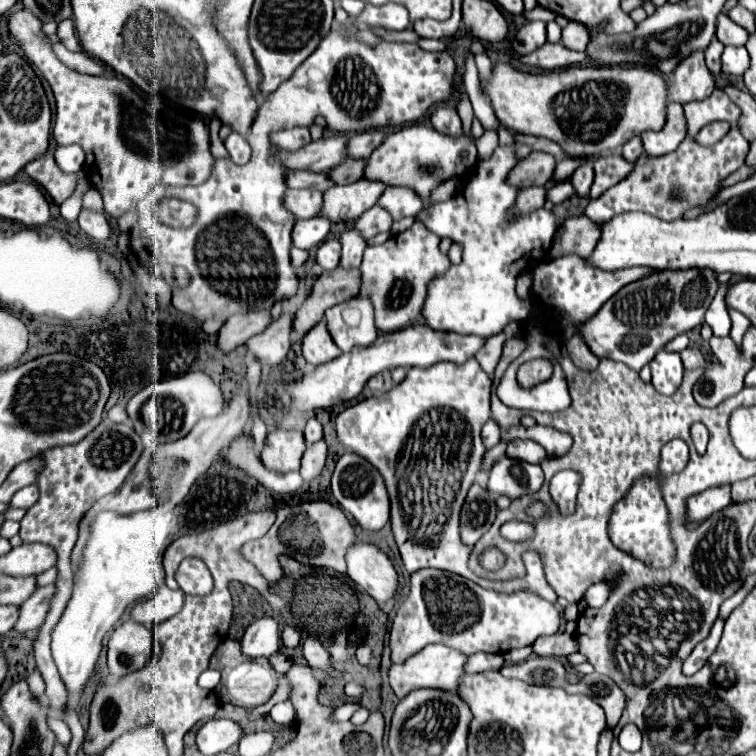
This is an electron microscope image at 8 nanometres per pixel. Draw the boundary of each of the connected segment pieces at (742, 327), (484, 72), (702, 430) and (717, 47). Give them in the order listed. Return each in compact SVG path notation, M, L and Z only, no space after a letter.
M728 309L728 313L730 313L730 319L732 319L732 337L736 337L734 343L740 343L742 335L750 327L750 321L742 313L738 313L736 309Z
M487 54L475 55L475 63L481 79L488 79L492 71L492 62Z
M694 423L690 433L692 433L692 441L694 441L694 447L696 447L698 455L704 455L706 445L708 445L708 429L706 429L706 425L702 425L702 423Z
M716 37L712 39L712 43L706 49L706 65L708 65L708 69L714 75L720 73L720 55L722 55L722 49L724 49L724 45Z

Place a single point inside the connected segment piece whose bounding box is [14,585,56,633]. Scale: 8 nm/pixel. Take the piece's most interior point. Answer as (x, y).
(33, 611)

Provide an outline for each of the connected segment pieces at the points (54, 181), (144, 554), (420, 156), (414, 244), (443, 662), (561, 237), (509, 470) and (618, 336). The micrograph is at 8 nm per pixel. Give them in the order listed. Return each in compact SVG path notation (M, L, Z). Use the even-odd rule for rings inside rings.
M46 153L44 157L38 157L36 161L28 163L28 165L24 167L24 171L28 173L30 179L34 179L36 183L40 183L58 205L72 195L78 177L84 175L82 171L76 173L76 175L66 175L66 173L62 173L50 153Z
M158 507L130 515L102 511L94 517L82 565L74 575L72 599L52 631L52 657L70 695L78 697L84 693L96 669L102 639L122 617L124 609L164 583L162 557L172 541L164 541L160 537L162 531L168 533L168 511ZM124 517L128 517L126 527L122 527Z
M418 121L412 125L404 125L402 129L390 133L386 141L368 157L368 169L364 169L364 179L372 181L384 181L386 185L408 185L410 189L416 189L420 197L424 197L428 207L428 195L430 191L448 177L462 177L472 169L476 163L476 139L472 135L460 133L456 137L444 135L436 131L430 123Z
M416 221L408 231L364 251L364 261L360 265L364 285L360 287L360 293L372 297L376 325L380 331L396 331L420 321L420 305L424 303L428 281L434 275L448 271L450 265L448 255L440 253L438 245L440 237L436 237Z
M440 643L428 645L416 655L412 655L410 659L406 659L404 663L390 667L390 687L394 689L398 699L406 697L412 689L418 689L418 687L440 687L440 689L456 691L460 685L460 677L466 673L464 671L466 663L468 663L468 655L454 647L440 645Z
M586 215L566 219L564 225L556 231L554 243L548 251L550 259L558 259L562 255L578 255L582 259L588 259L600 241L602 229L600 225L594 225Z
M502 457L492 465L488 491L516 499L520 495L536 493L542 487L542 483L544 483L544 473L540 465Z
M668 269L668 271L658 271L658 273L654 271L642 277L640 281L632 281L624 285L624 289L620 289L620 293L616 293L616 297L612 297L612 301L608 301L608 305L604 305L604 309L600 309L600 313L596 313L592 321L588 321L588 325L580 325L578 329L586 345L596 357L622 361L628 367L640 371L644 365L652 361L652 357L660 349L664 349L664 345L670 339L674 339L676 335L688 333L694 327L700 327L704 323L706 309L710 307L716 291L718 291L718 279L712 269L678 269L678 271Z

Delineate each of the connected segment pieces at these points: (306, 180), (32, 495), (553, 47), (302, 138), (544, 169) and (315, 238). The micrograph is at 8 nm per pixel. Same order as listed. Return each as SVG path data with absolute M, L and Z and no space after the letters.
M290 171L288 173L288 187L290 189L320 189L326 191L336 183L326 173L312 173L312 171Z
M28 485L28 487L22 487L20 491L16 491L10 499L10 507L22 507L22 509L28 509L32 507L32 503L36 503L38 499L38 489L34 485Z
M546 41L540 49L528 53L528 55L522 55L520 61L524 65L540 67L544 71L554 71L554 69L562 69L562 67L570 67L570 65L578 65L578 63L586 61L586 53L572 51L572 49L564 47L562 43Z
M300 127L300 129L292 129L292 131L280 131L280 133L272 135L272 143L284 147L290 153L296 153L298 149L306 147L308 141L312 141L308 127Z
M534 151L518 161L508 179L518 189L528 185L546 185L548 181L554 179L554 169L556 169L556 159L550 153Z
M314 217L314 219L296 221L294 231L292 231L292 243L298 249L312 249L312 247L318 247L320 241L324 241L328 231L330 231L328 217Z

